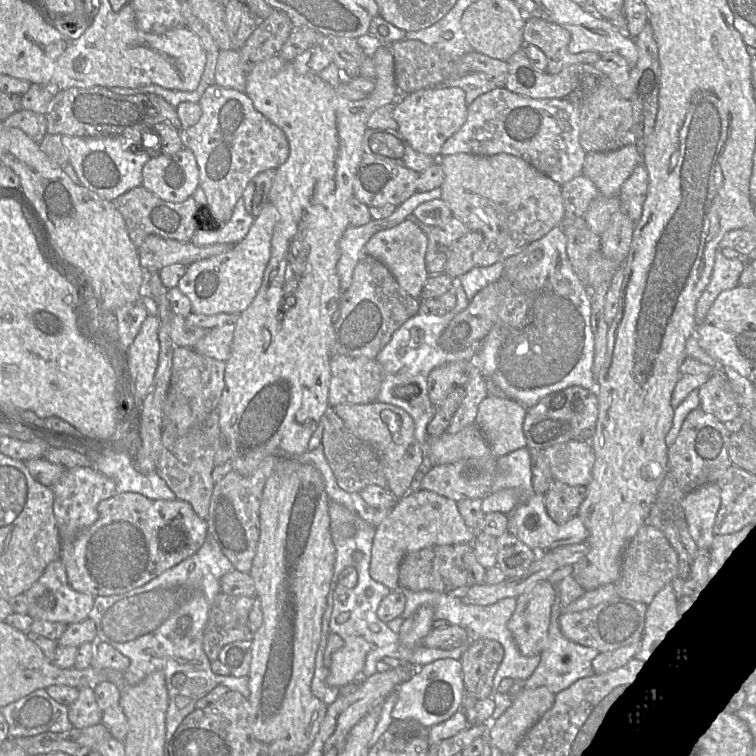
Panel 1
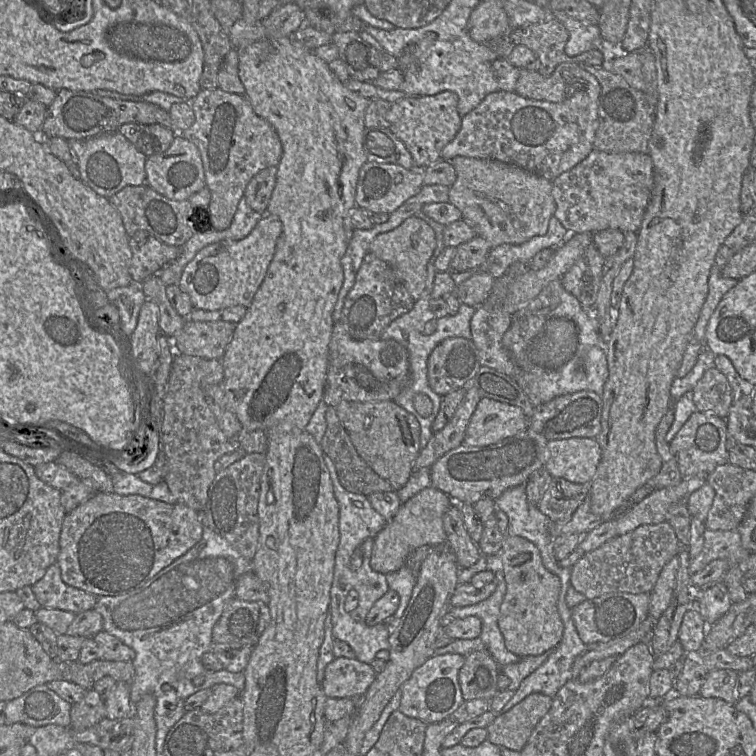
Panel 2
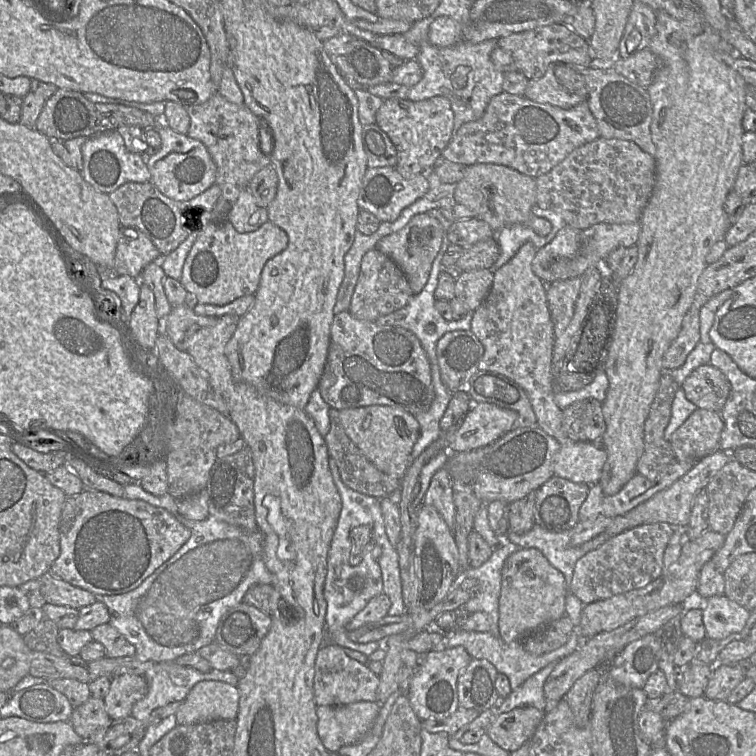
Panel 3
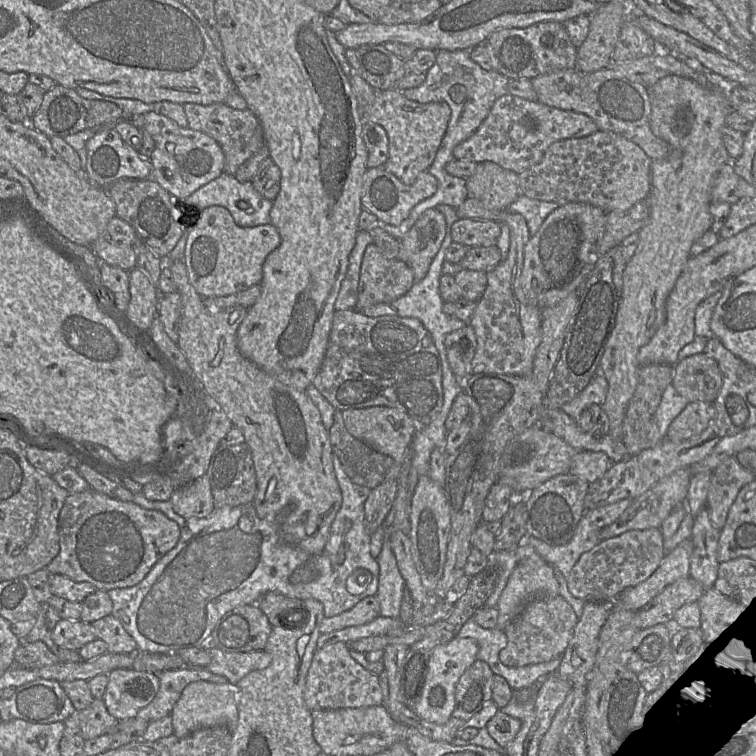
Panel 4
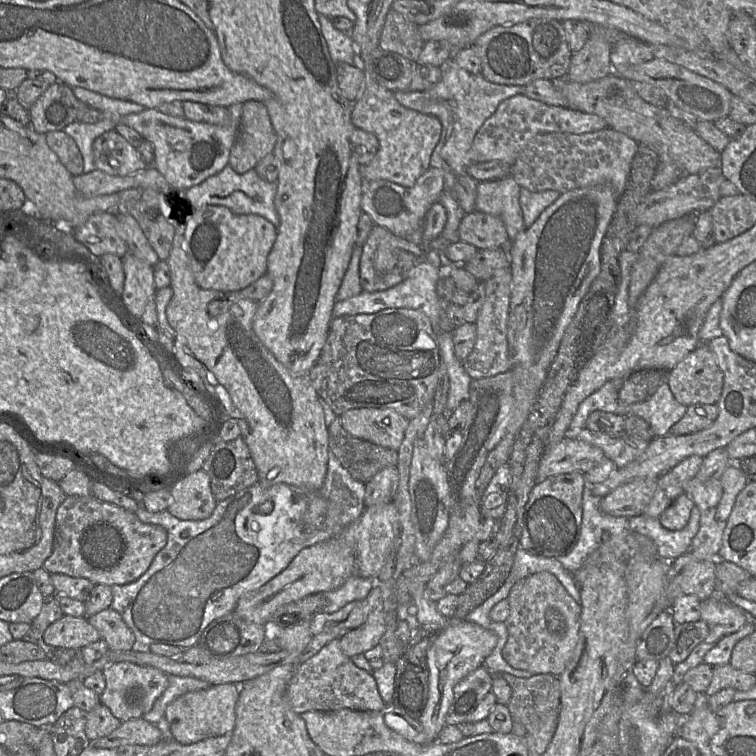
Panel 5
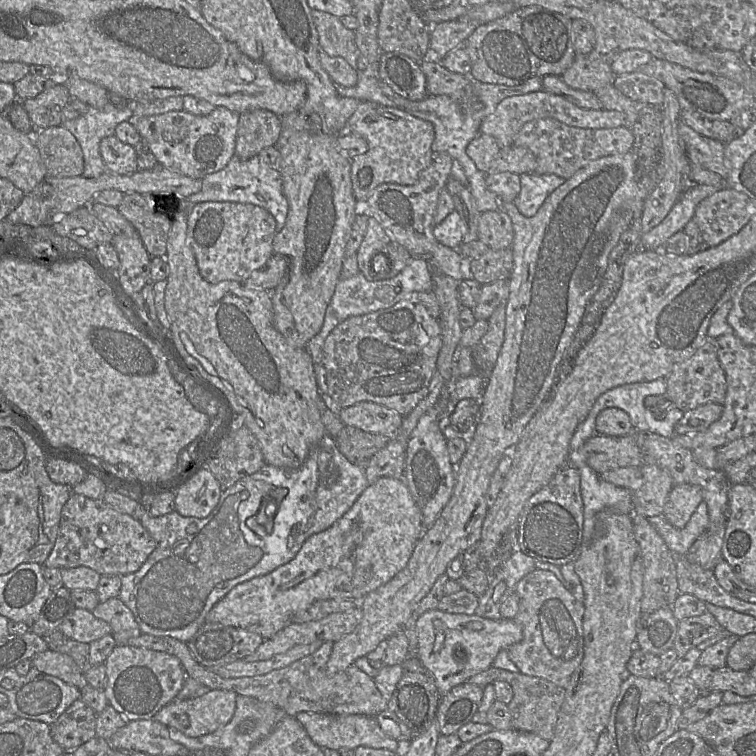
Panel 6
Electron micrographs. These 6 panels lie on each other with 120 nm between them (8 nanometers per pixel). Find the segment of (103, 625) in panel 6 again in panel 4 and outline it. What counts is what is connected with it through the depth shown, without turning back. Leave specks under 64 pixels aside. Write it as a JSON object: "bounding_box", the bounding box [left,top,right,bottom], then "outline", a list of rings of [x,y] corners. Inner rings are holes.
{"bounding_box":[51,619,97,651],"outline":[[[69,619],[58,621],[51,638],[59,647],[74,651],[79,651],[81,647],[97,639],[89,623]]]}

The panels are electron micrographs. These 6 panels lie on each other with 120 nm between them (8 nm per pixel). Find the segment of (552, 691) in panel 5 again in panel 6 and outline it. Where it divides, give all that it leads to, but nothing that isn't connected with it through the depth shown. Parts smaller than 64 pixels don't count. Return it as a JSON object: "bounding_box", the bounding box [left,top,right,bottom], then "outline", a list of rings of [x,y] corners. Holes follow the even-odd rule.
{"bounding_box":[466,666,565,742],"outline":[[[493,666],[470,677],[466,682],[484,688],[486,685],[499,680],[509,683],[513,689],[513,698],[507,704],[512,728],[536,734],[550,742],[554,736],[558,712],[565,698],[565,689],[540,677],[529,676],[521,672],[510,672]]]}

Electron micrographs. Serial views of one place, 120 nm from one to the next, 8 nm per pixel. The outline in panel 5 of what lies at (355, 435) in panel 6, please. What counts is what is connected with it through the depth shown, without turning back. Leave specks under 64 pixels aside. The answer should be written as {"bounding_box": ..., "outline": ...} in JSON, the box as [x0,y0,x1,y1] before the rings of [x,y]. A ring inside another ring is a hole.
{"bounding_box":[328,416,398,483],"outline":[[[336,416],[328,426],[329,449],[353,478],[366,483],[386,467],[397,466],[398,453],[347,432]]]}

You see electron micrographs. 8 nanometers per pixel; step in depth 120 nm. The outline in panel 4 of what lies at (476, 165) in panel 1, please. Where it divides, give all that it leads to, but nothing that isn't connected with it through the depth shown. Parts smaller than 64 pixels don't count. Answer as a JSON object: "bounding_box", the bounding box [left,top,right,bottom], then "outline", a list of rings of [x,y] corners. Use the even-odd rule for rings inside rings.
{"bounding_box":[466,161,520,210],"outline":[[[485,161],[466,179],[468,198],[481,201],[491,210],[505,210],[520,195],[519,176],[514,171]]]}

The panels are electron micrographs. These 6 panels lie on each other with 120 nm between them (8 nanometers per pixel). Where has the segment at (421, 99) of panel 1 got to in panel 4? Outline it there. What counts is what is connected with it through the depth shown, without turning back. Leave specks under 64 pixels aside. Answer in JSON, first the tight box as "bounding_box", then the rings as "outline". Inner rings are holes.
{"bounding_box":[362,88,451,185],"outline":[[[390,88],[377,92],[374,102],[362,113],[362,120],[384,128],[389,140],[389,157],[383,167],[404,184],[412,185],[418,174],[428,170],[433,163],[450,116],[451,109],[446,102],[419,103]]]}

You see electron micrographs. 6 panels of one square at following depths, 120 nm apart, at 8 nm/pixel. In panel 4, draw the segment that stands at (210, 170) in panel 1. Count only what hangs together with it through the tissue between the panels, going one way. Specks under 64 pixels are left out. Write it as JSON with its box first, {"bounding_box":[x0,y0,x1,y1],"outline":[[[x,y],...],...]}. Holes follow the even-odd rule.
{"bounding_box":[183,103,265,175],"outline":[[[195,103],[183,104],[188,127],[203,132],[212,137],[222,148],[225,163],[224,172],[235,175],[238,168],[265,144],[261,124],[256,115],[249,109],[237,110],[226,103],[213,103],[201,105]]]}

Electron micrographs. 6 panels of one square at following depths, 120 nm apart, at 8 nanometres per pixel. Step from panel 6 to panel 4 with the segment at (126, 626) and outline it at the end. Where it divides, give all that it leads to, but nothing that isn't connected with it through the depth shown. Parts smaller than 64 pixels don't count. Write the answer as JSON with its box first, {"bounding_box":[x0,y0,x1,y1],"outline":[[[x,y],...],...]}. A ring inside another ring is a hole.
{"bounding_box":[90,615,139,653],"outline":[[[113,615],[90,623],[96,637],[107,644],[108,652],[131,653],[139,651],[135,640]]]}

